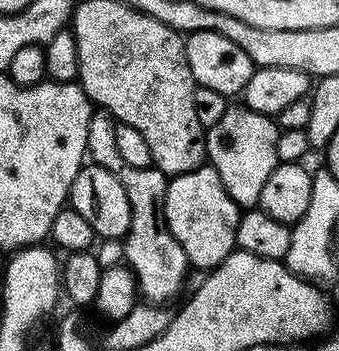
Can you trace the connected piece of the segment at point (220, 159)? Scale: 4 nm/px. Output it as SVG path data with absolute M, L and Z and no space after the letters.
M229 107L225 115L221 115L221 123L213 123L213 127L206 130L207 139L207 161L215 168L217 175L221 175L221 183L225 191L240 207L258 206L261 187L265 187L265 179L273 175L276 165L280 164L278 157L278 139L281 130L272 118L264 113L258 113L246 107Z

